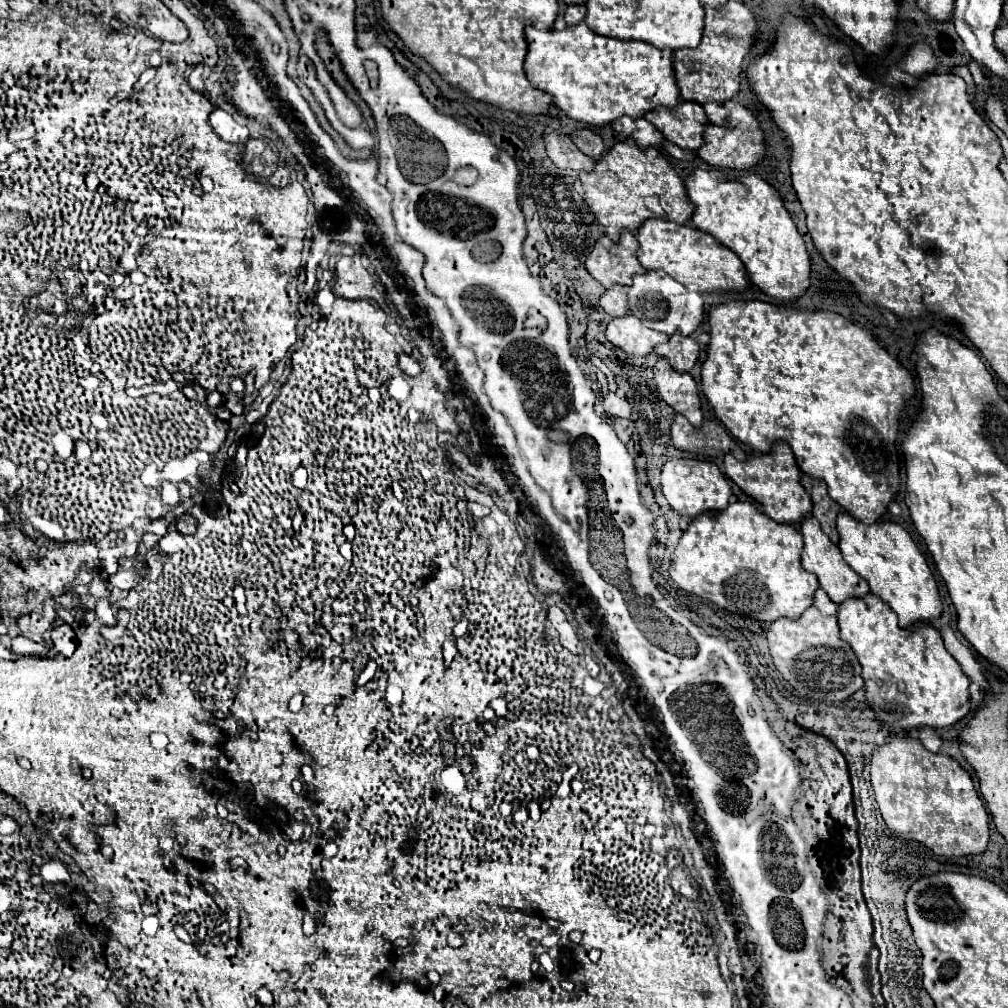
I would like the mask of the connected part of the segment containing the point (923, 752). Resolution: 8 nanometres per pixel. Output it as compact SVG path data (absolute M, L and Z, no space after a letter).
M892 737L872 757L870 783L888 829L932 849L936 855L978 855L988 847L988 813L970 775L946 755L934 755L914 737Z

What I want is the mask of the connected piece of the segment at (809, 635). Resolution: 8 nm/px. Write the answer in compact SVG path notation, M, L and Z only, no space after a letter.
M814 605L808 607L798 619L774 621L766 631L770 657L792 689L802 697L828 703L844 701L864 685L860 677L860 663L852 653L852 647L840 641L838 635L836 617L822 615Z

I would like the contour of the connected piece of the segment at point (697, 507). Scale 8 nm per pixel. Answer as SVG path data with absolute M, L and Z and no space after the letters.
M670 459L662 467L662 493L668 499L668 505L686 517L698 517L708 511L724 511L732 495L726 477L710 461L696 459Z

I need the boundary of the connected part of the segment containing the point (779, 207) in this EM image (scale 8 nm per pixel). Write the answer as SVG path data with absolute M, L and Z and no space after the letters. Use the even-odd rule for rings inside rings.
M696 169L686 179L686 189L696 207L692 223L734 251L744 263L750 281L762 293L780 301L796 301L804 295L810 287L810 257L802 235L774 187L758 175L748 175L744 181L730 181L720 175L720 169Z

